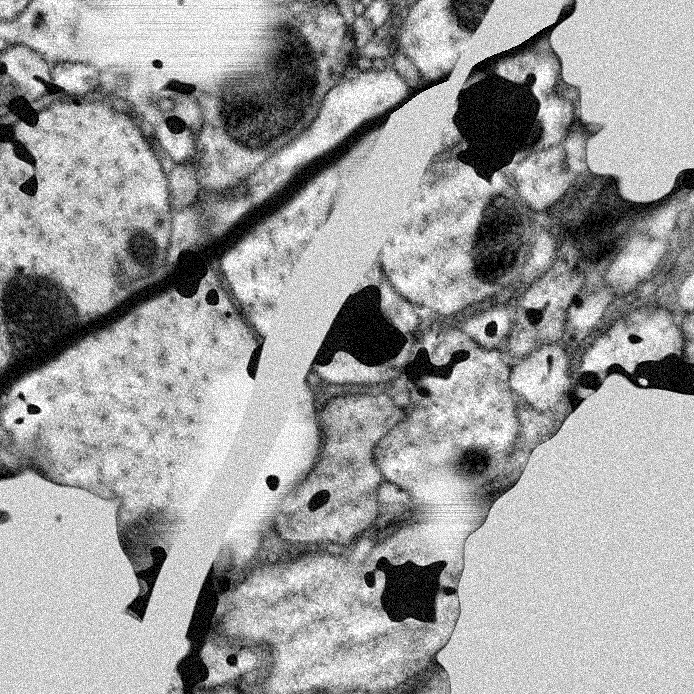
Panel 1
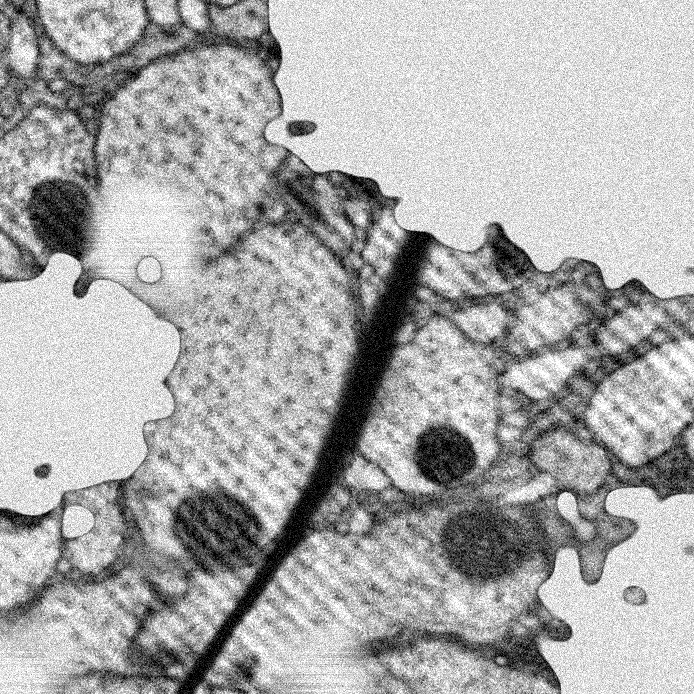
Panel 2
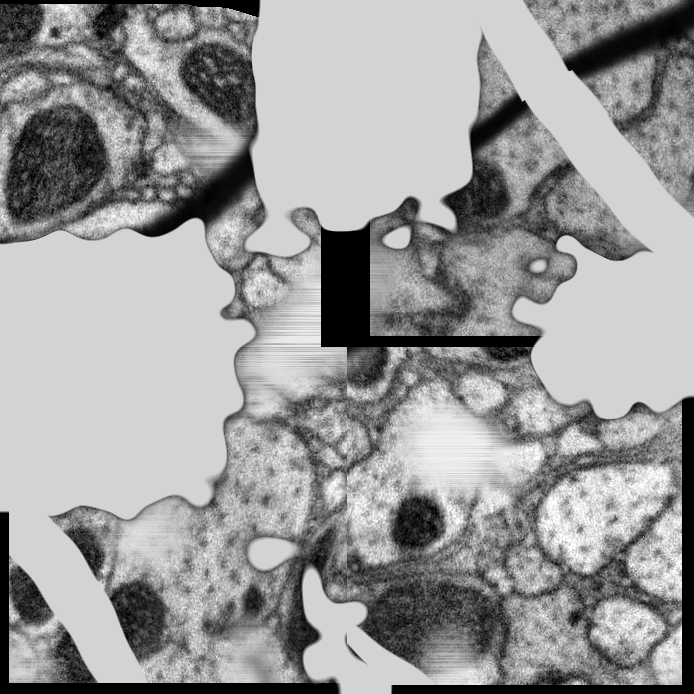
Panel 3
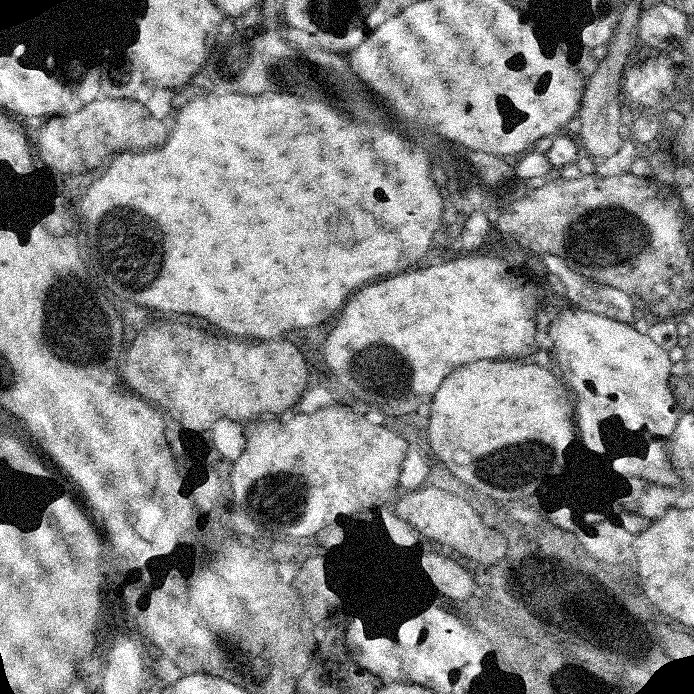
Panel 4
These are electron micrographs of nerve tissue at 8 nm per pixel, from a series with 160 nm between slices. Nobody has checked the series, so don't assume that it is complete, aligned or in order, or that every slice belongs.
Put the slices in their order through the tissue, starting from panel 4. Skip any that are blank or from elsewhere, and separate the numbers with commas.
4, 2, 3, 1

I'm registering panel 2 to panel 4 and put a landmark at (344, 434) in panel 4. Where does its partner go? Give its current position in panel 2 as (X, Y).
(412, 364)

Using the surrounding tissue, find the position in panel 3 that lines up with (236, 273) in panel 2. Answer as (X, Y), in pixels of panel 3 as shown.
(219, 662)

